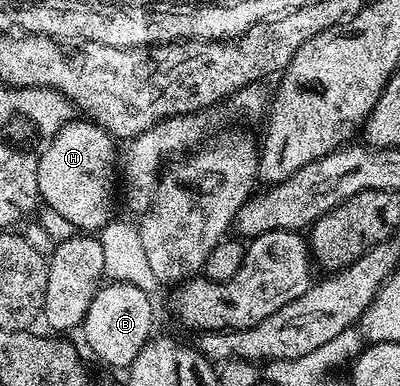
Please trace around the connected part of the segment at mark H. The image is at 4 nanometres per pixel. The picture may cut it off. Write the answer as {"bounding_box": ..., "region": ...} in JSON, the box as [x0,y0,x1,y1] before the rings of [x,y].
{"bounding_box":[37,120,118,232],"region":[[[70,120],[39,153],[37,188],[43,205],[56,211],[82,232],[100,232],[115,219],[118,199],[118,153],[115,139],[94,121]]]}

